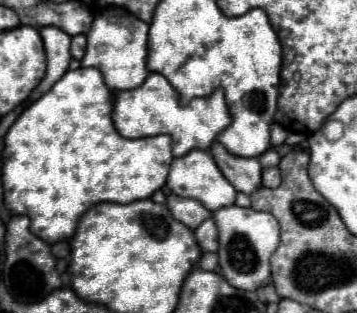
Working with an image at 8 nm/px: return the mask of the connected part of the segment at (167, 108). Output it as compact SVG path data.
M149 73L147 81L139 89L113 93L113 123L121 137L139 139L151 135L169 135L173 139L173 157L181 157L191 149L209 149L217 133L221 133L229 123L229 111L223 99L223 91L217 89L211 97L195 97L191 101L181 101L177 91L161 73Z

